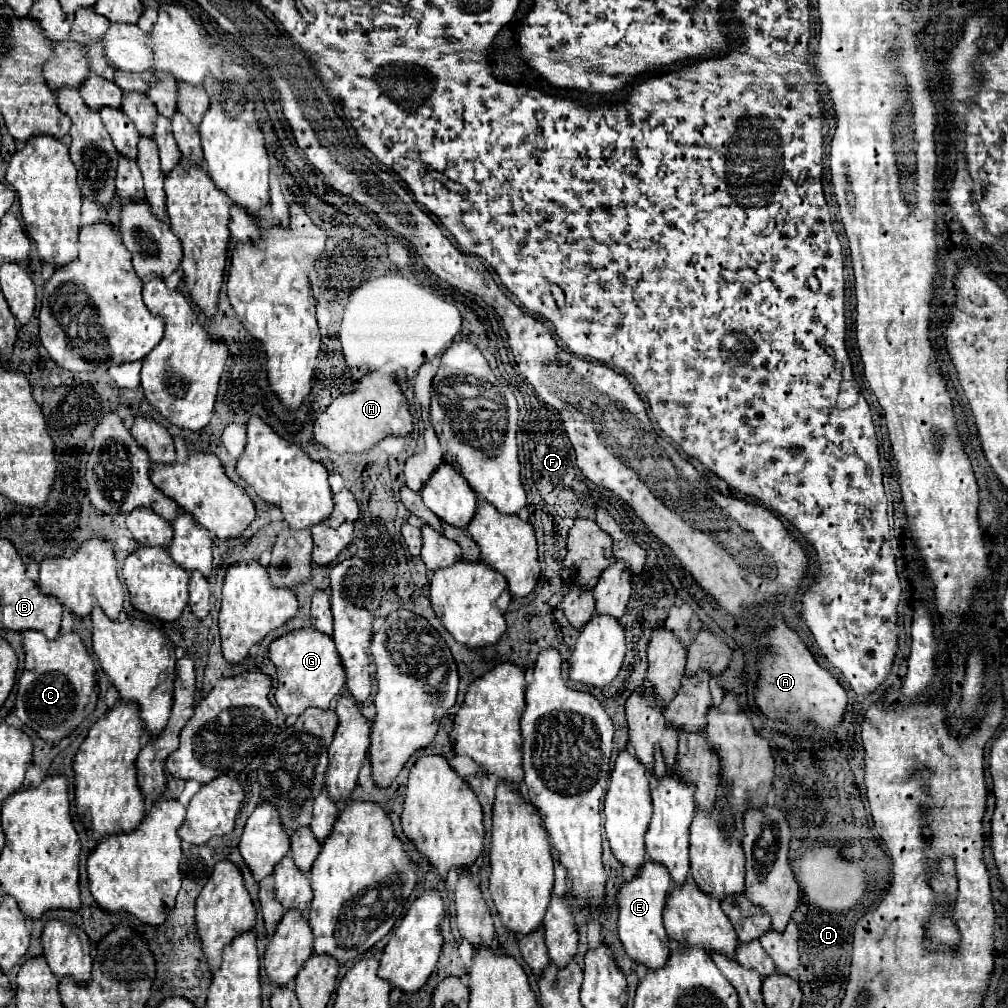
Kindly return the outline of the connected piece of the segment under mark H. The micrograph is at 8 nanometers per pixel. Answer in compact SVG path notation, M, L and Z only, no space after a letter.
M367 372L353 392L337 396L323 410L323 414L319 414L313 426L313 434L319 444L327 446L333 452L359 454L367 452L371 446L375 446L381 438L389 434L407 436L413 430L411 420L413 418L407 400L397 384L397 376L387 372Z

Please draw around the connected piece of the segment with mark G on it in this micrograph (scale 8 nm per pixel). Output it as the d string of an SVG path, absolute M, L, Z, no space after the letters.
M299 628L279 636L269 646L269 658L277 668L275 702L285 716L299 716L309 706L329 708L331 700L345 686L345 670L333 638L315 628Z

